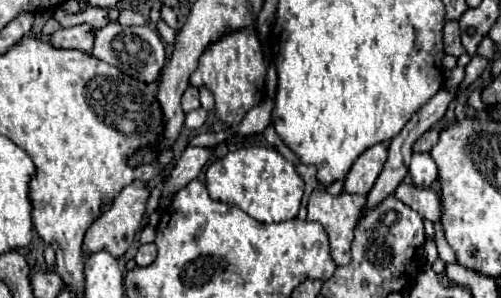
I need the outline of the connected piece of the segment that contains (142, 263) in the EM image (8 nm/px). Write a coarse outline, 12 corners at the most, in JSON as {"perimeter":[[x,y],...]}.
{"perimeter":[[155,243],[141,245],[135,261],[147,267],[155,261]]}

